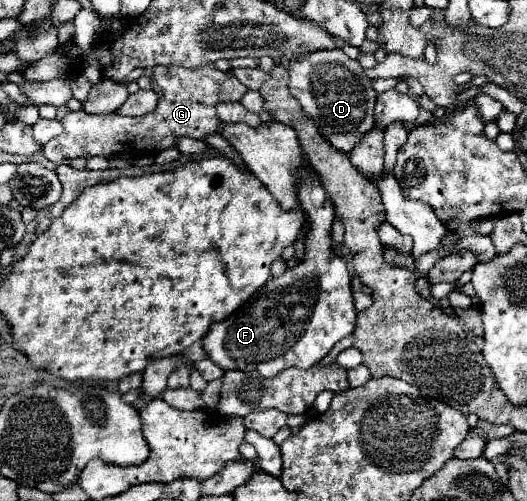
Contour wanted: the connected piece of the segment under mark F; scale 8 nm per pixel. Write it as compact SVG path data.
M311 169L299 173L299 199L307 217L305 257L283 275L271 277L247 303L237 309L237 315L213 323L209 333L201 339L207 357L223 371L257 371L263 377L273 377L287 367L309 369L319 363L331 347L353 333L357 309L351 293L351 273L347 263L335 255L331 229L333 229L333 203L329 201L321 179Z

